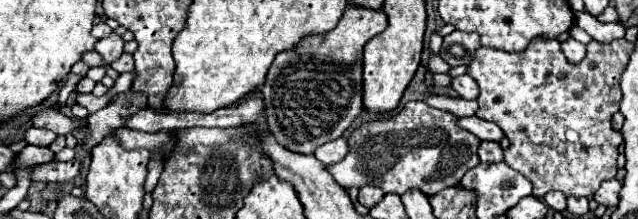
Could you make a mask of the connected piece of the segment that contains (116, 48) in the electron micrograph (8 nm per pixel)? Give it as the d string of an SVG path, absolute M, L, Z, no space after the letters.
M110 33L108 37L100 39L100 41L96 43L94 49L100 53L100 57L104 59L104 63L110 65L110 63L114 63L116 59L120 59L120 55L122 55L122 47L124 47L122 37L116 35L116 33Z

